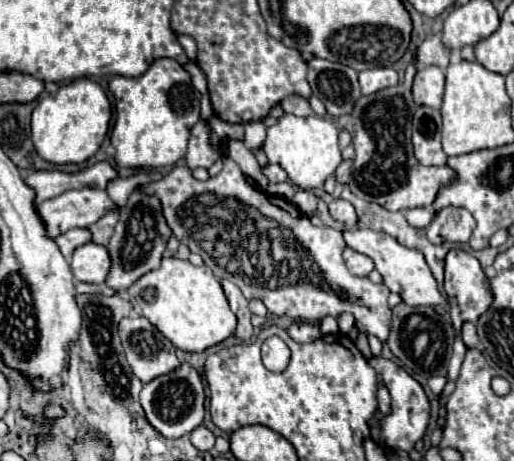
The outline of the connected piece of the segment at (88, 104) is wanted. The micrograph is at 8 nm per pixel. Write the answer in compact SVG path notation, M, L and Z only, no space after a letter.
M75 79L71 85L61 85L55 93L43 95L33 109L31 137L37 153L49 163L83 163L101 147L111 119L111 105L103 87L89 79Z

